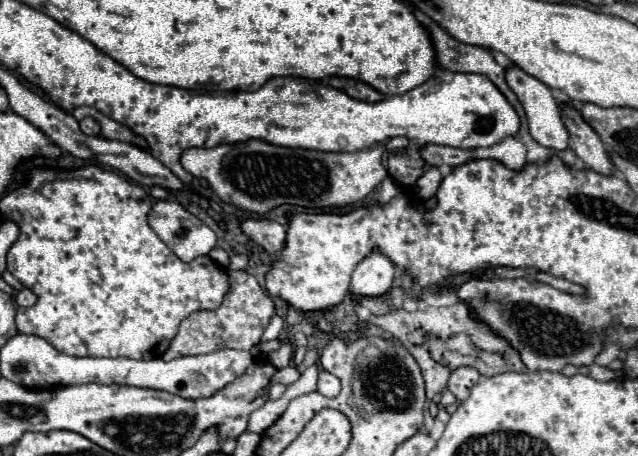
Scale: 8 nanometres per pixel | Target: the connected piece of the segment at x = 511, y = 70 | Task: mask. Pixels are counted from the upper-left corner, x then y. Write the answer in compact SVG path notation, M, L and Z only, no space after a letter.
M509 66L505 68L505 80L509 84L509 88L517 94L519 102L523 104L525 108L525 114L527 114L527 122L529 122L529 132L531 136L541 144L541 146L547 146L547 148L553 148L553 150L565 150L569 144L569 134L567 134L567 128L563 126L561 122L561 116L559 116L559 106L555 102L555 98L551 96L551 90L539 82L537 78L525 74L521 68L517 66Z

